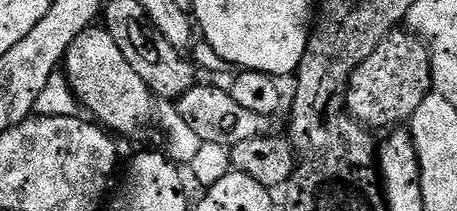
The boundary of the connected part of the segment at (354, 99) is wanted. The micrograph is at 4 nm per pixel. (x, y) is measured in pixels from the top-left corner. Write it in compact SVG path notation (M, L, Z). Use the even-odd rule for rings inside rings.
M396 30L385 34L381 38L381 46L353 70L353 74L347 80L347 111L351 113L354 120L366 126L368 129L387 128L399 126L402 122L410 121L411 115L425 102L425 98L433 91L431 82L431 50L420 37L410 30Z

